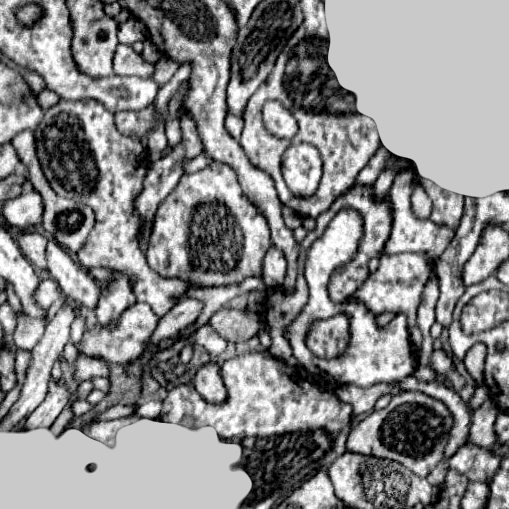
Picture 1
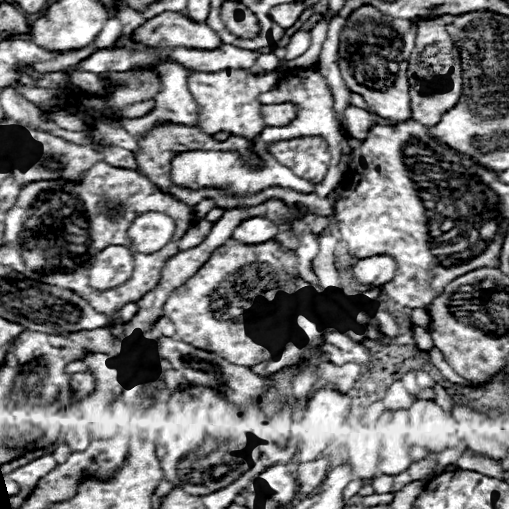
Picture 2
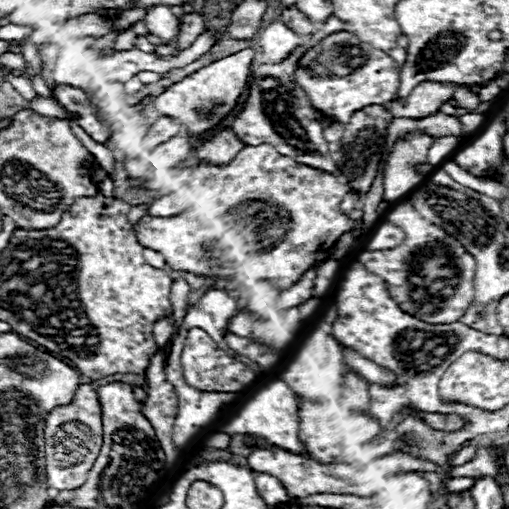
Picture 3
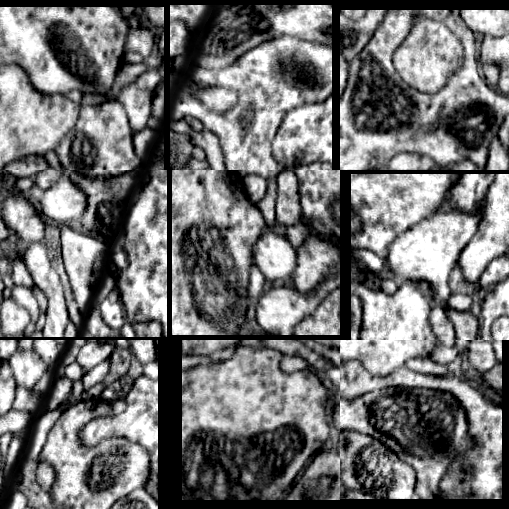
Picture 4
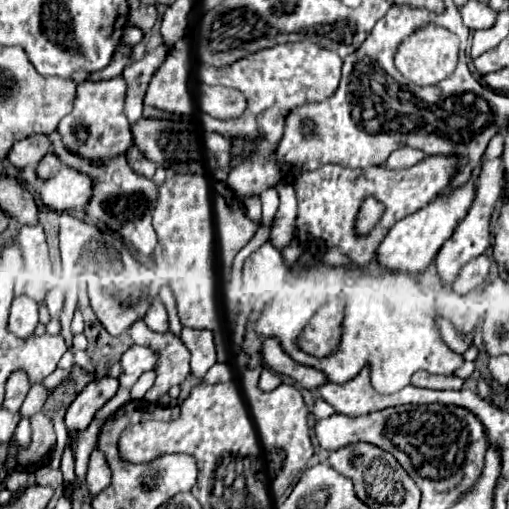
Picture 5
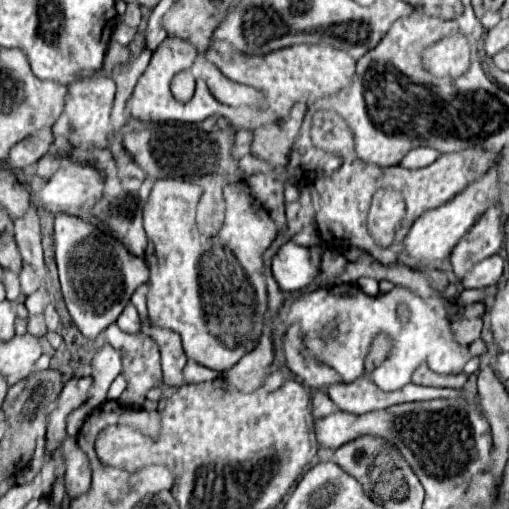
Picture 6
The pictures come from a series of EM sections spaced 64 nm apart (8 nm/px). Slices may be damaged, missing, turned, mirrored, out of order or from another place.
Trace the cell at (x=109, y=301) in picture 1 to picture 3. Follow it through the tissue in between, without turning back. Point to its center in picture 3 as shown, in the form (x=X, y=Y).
(x=165, y=129)

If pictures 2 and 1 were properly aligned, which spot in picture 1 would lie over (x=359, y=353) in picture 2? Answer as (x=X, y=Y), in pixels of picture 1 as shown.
(x=129, y=338)

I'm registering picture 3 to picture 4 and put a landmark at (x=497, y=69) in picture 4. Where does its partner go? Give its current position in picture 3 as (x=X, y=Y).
(x=473, y=457)

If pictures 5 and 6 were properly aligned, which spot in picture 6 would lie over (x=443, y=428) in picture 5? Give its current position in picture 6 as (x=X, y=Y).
(x=446, y=426)

